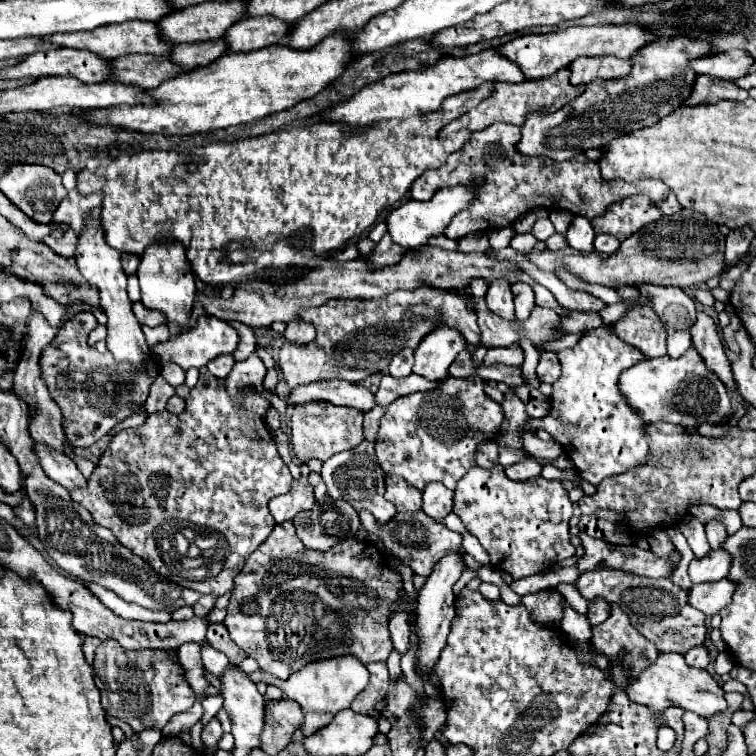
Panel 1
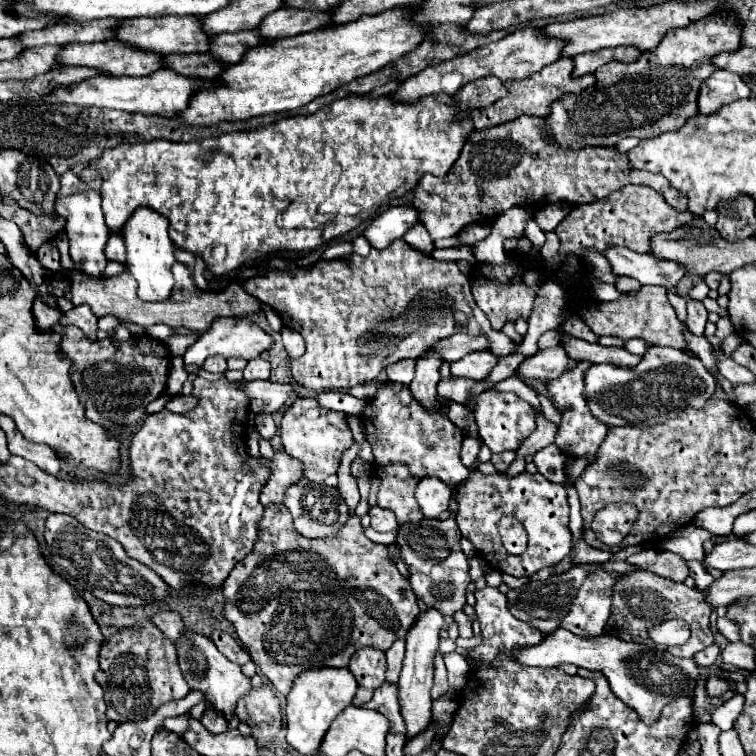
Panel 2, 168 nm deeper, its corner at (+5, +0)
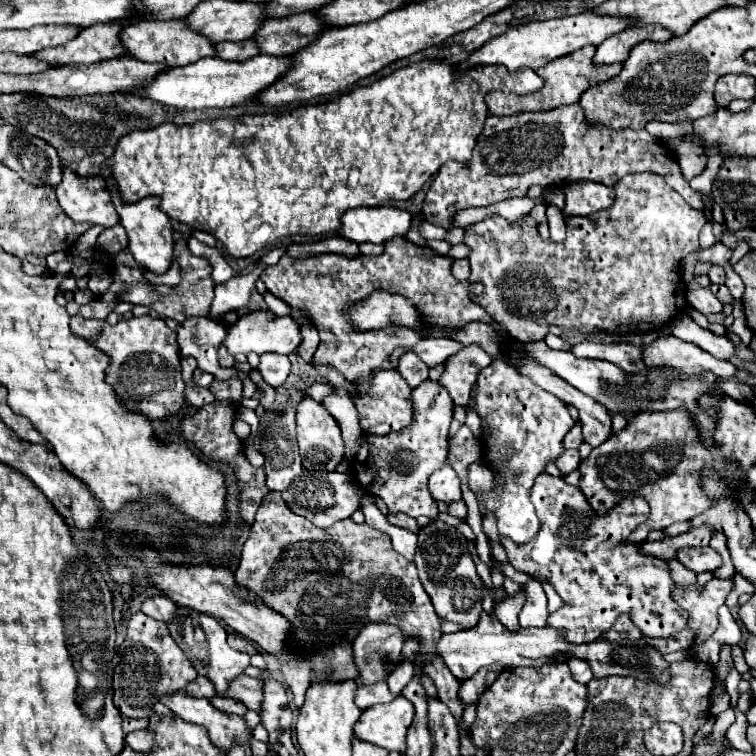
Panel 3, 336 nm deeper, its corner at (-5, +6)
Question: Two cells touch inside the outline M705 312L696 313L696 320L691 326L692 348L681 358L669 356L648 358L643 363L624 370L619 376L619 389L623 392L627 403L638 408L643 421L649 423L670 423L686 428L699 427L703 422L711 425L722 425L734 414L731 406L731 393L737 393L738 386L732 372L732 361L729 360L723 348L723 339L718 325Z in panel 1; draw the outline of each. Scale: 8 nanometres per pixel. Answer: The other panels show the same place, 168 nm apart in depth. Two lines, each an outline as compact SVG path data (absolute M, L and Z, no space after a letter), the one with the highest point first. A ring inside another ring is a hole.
M697 312L696 320L694 321L693 326L691 326L692 347L699 353L700 359L703 359L704 367L707 367L708 371L712 372L712 375L717 376L717 378L723 382L723 385L728 388L728 391L737 393L738 386L733 377L732 361L729 360L725 353L719 327L715 324L714 320L705 312Z
M690 348L681 358L669 356L648 358L643 363L624 370L619 376L619 389L627 403L638 408L643 421L670 423L686 428L699 427L703 422L722 425L734 414L731 392L723 382L704 367L703 359L695 348Z

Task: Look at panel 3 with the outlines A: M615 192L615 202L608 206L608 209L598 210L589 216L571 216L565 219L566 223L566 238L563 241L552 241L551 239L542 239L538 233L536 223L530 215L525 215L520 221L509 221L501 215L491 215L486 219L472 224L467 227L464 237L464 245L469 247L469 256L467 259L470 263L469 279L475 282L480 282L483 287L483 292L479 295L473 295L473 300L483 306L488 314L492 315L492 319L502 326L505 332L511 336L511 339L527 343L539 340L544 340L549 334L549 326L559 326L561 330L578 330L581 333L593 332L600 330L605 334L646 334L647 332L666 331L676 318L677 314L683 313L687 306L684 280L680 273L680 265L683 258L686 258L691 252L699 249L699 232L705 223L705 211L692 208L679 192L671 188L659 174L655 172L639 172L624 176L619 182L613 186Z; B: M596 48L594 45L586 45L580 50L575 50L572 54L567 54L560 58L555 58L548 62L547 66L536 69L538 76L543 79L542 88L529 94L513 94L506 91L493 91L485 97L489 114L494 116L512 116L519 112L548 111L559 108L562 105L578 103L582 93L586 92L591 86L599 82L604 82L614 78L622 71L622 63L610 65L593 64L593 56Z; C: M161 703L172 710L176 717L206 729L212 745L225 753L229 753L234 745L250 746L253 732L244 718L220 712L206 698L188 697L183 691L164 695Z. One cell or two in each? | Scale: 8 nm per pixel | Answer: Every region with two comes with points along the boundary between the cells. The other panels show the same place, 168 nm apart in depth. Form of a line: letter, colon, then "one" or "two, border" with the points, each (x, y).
A: one
B: one
C: one

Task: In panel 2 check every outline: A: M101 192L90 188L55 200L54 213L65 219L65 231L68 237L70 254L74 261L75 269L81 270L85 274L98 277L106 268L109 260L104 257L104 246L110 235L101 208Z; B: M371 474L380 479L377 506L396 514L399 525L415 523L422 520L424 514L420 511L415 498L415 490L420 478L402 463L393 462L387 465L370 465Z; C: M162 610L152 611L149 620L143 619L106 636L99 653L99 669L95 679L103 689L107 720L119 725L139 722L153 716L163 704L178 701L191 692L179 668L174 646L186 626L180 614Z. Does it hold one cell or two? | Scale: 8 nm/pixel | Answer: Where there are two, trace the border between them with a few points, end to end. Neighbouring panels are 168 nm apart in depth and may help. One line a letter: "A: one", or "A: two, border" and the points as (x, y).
A: one
B: one
C: two, border (149, 618), (161, 631), (173, 643)

